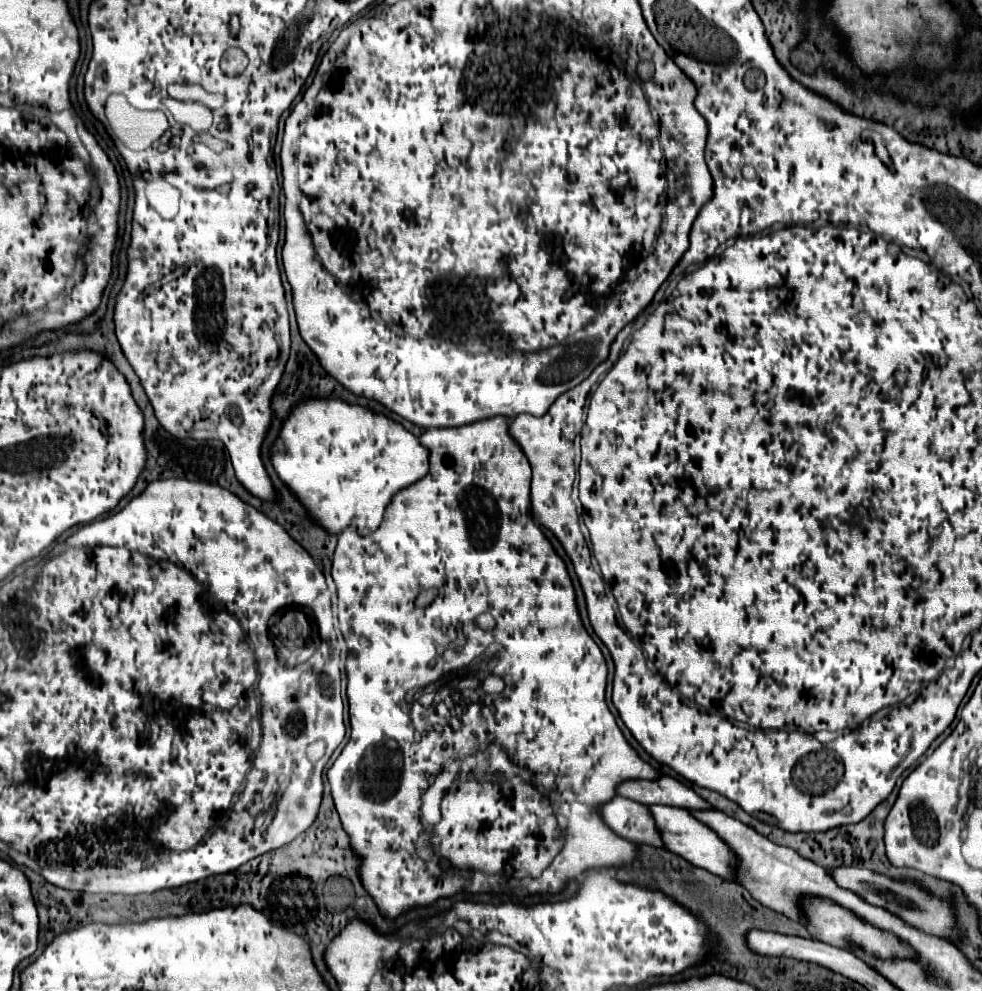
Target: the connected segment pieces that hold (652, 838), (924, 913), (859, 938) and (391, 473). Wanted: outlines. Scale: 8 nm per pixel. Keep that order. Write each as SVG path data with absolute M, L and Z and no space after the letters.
M615 796L607 804L601 804L599 812L603 822L621 838L637 844L653 844L659 848L663 846L659 832L653 824L653 816L639 802Z
M835 868L835 870L829 870L829 874L843 888L857 892L861 898L869 900L869 904L877 904L877 906L887 908L889 912L907 920L911 926L917 926L919 930L923 930L927 934L935 934L939 938L957 938L957 932L953 932L955 920L953 920L953 912L951 912L949 904L941 902L933 896L927 896L919 886L901 884L901 882L895 882L895 880L883 876L883 874L863 870L863 868Z
M805 898L803 900L805 908L807 908L807 918L809 918L809 932L817 938L817 940L823 940L827 944L833 944L837 948L845 948L847 942L855 942L859 944L861 948L867 948L867 952L873 952L875 956L879 958L913 958L913 950L897 940L893 934L885 934L873 926L869 926L867 922L859 920L857 916L853 916L849 910L833 904L831 900L811 900L811 898Z
M303 398L283 424L281 436L273 446L273 466L279 478L293 490L293 494L307 506L309 514L325 526L327 532L337 534L351 522L357 522L363 532L373 530L383 520L383 510L393 492L417 482L429 470L427 452L411 432L401 424L373 414L371 410L349 406L343 400L315 400Z

